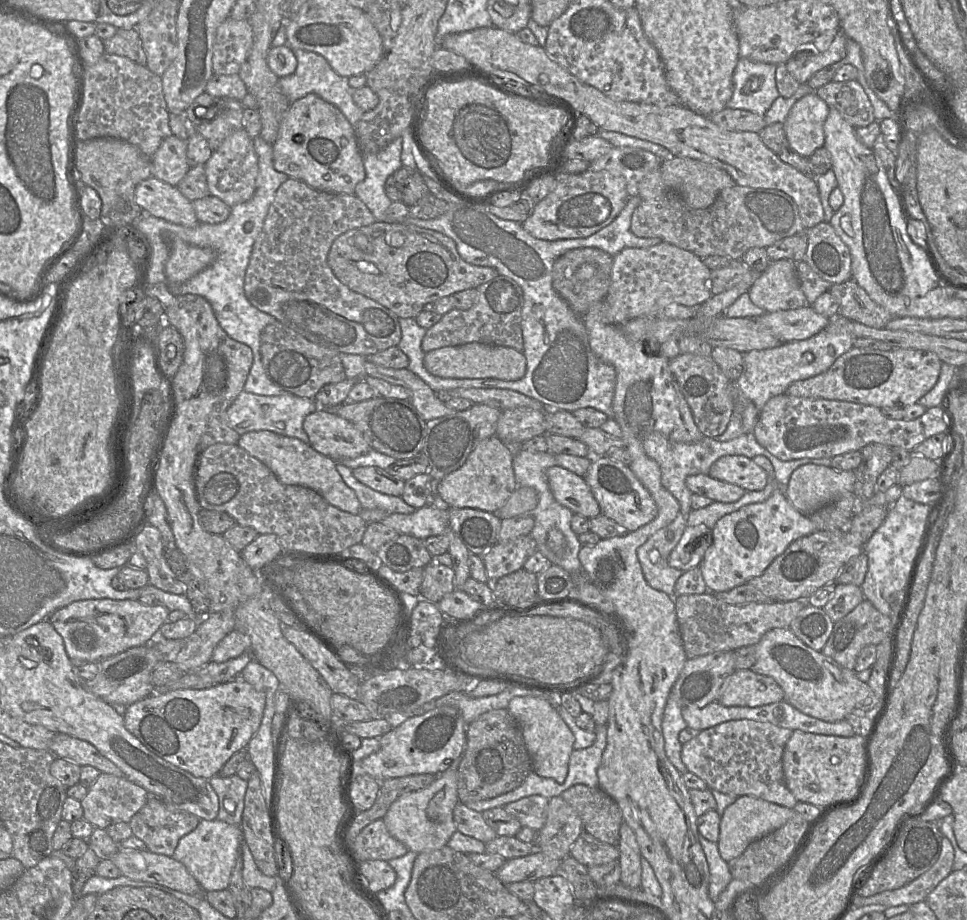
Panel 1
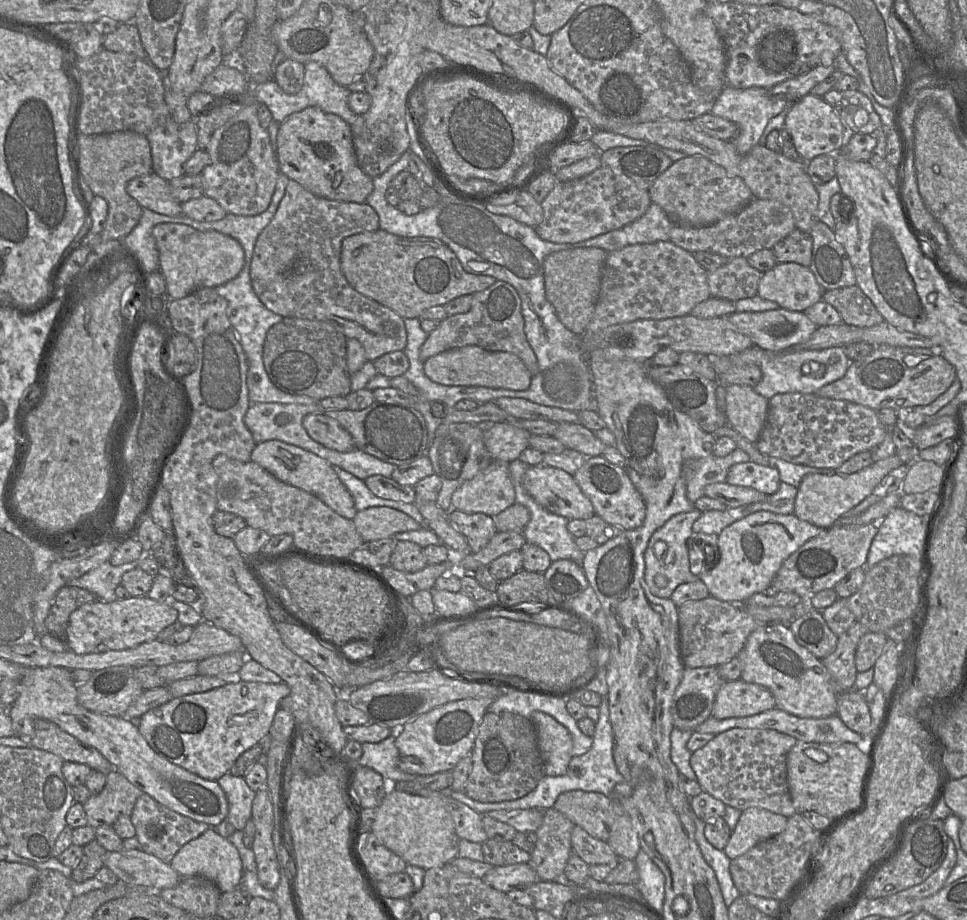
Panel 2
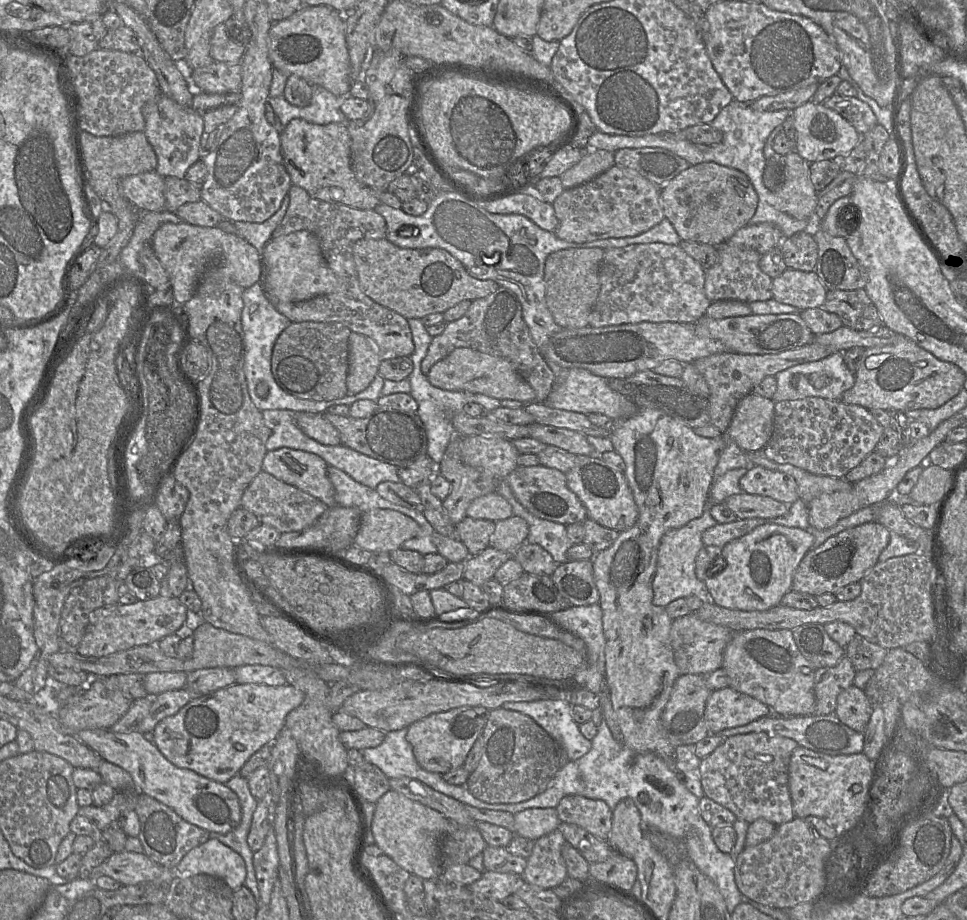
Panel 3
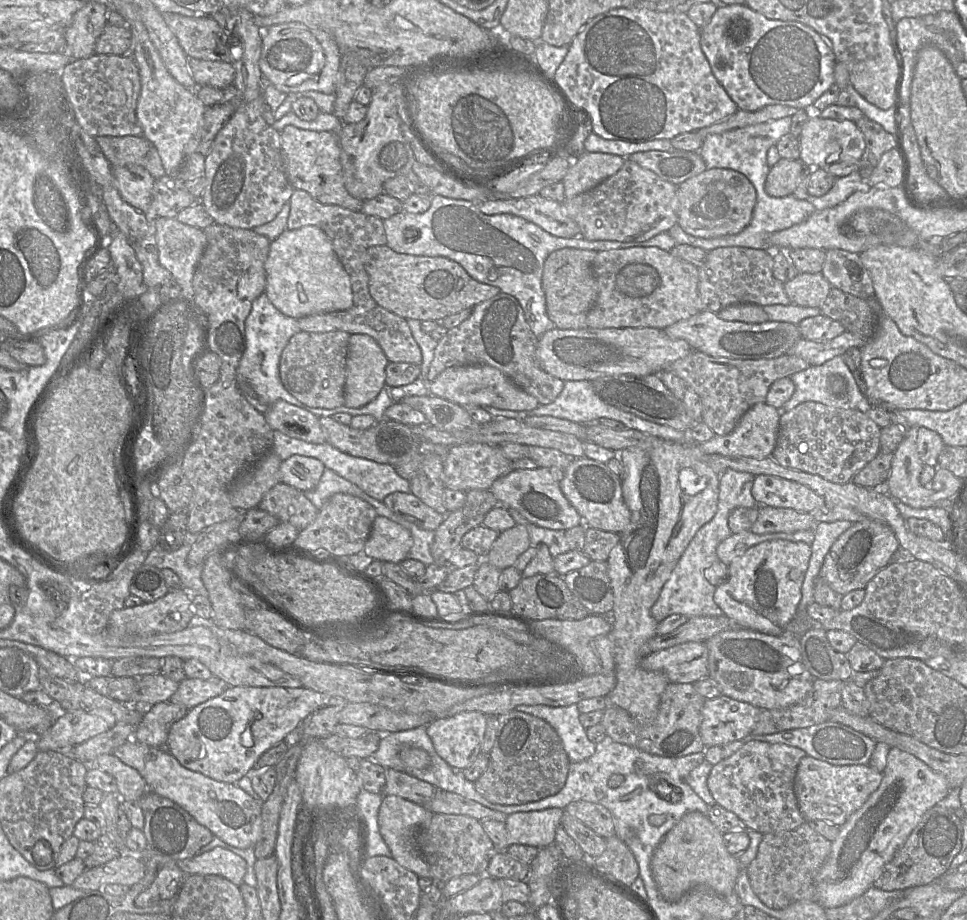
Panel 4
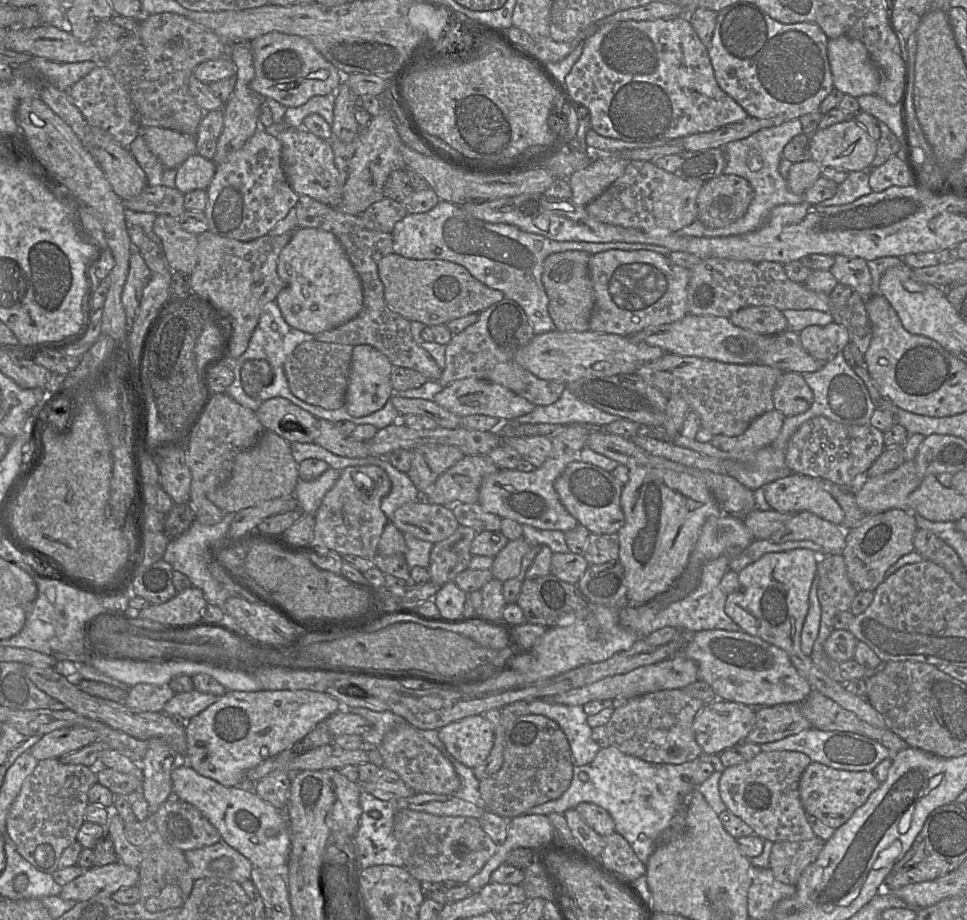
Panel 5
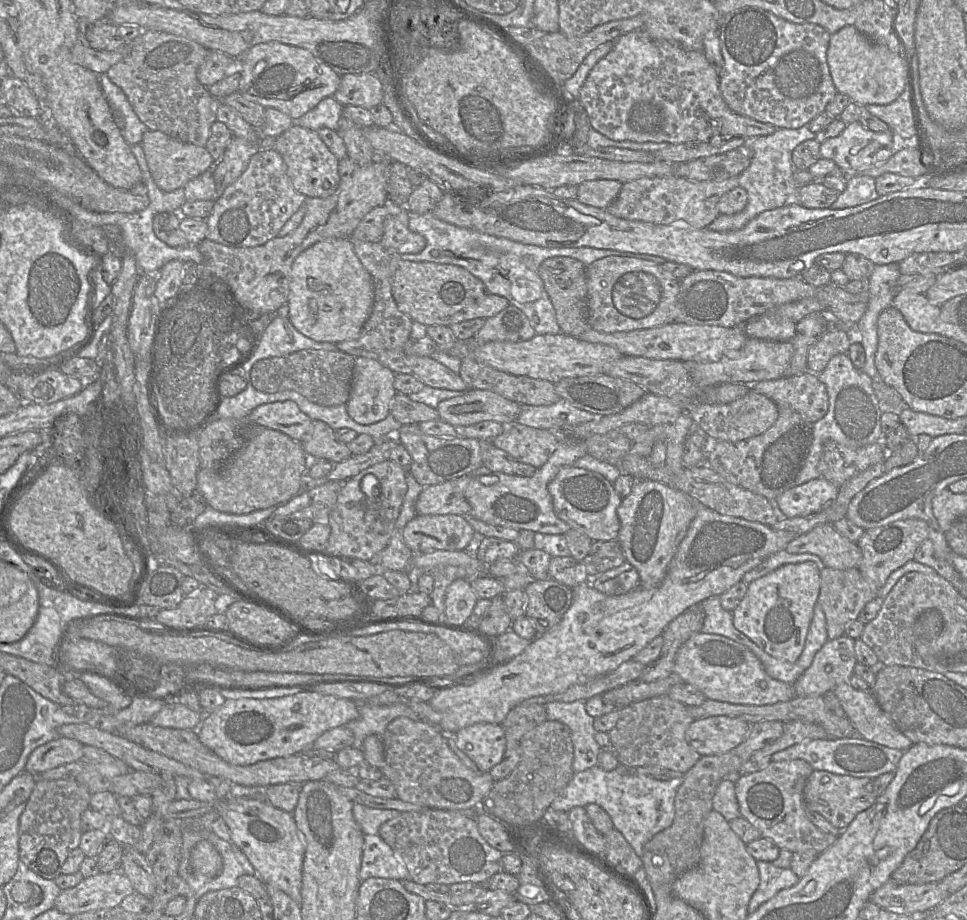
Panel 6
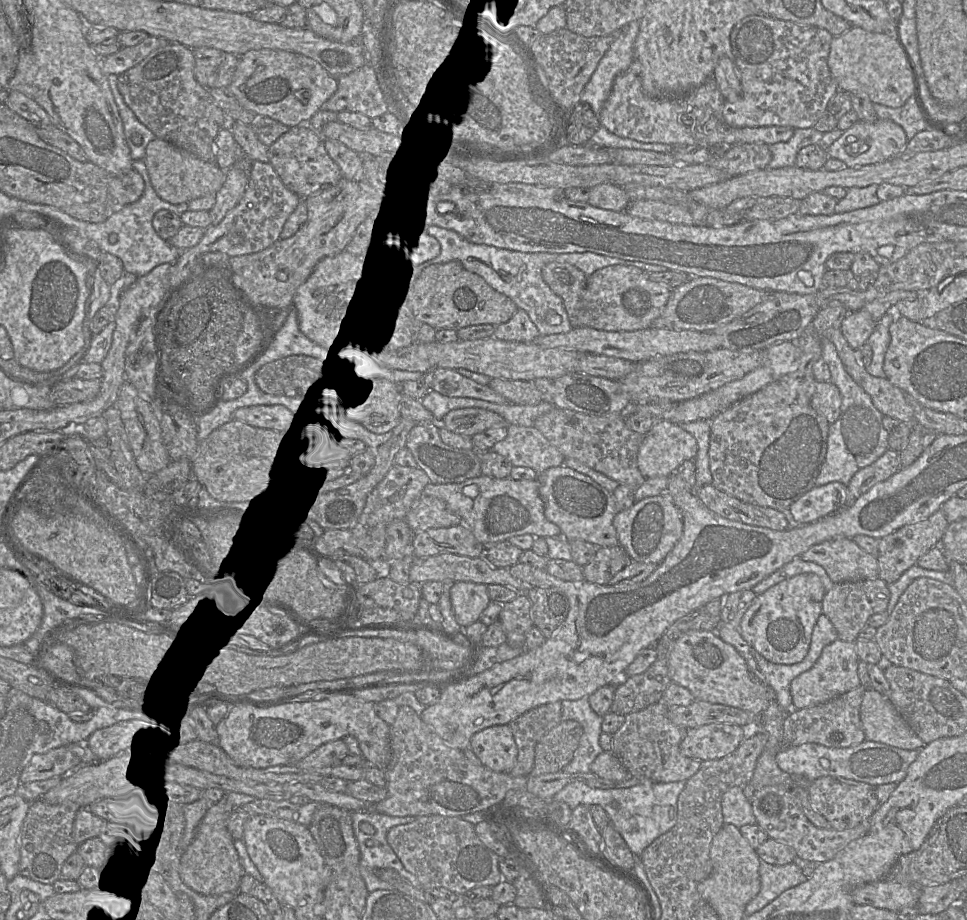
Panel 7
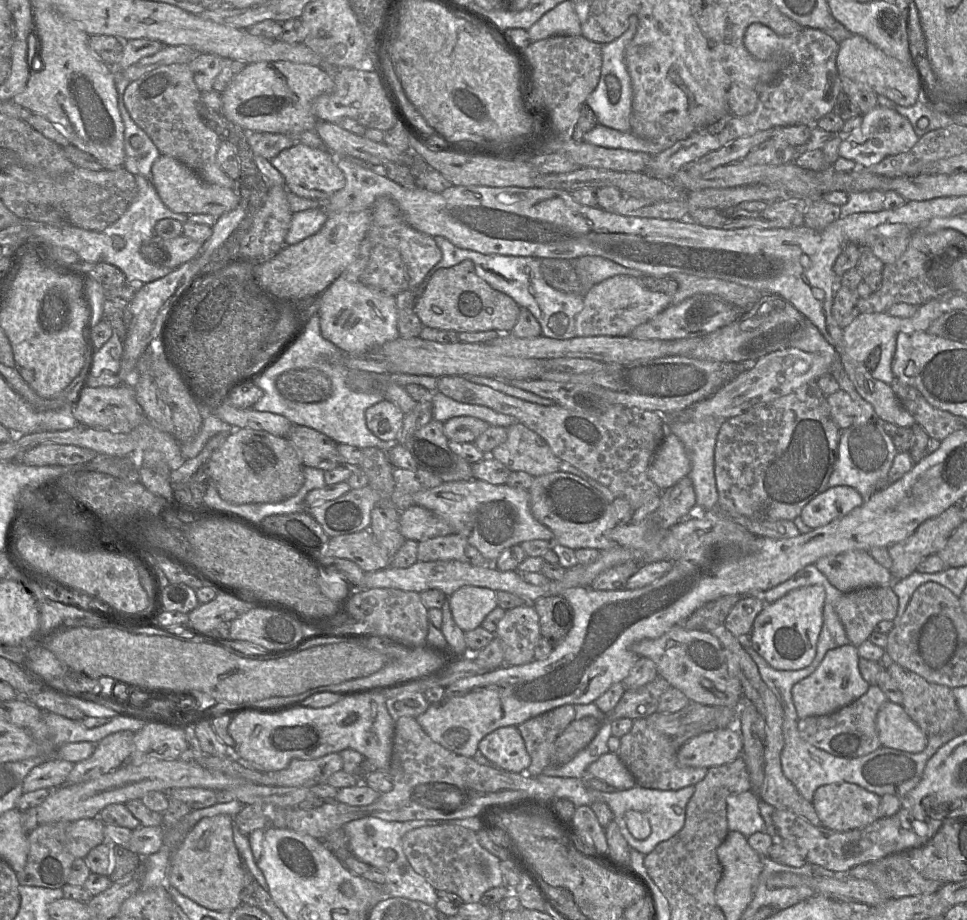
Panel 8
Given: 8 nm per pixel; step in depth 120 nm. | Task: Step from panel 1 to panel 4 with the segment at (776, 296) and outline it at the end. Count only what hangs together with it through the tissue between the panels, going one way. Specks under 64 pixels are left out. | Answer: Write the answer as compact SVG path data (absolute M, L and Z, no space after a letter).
M800 273L784 283L791 303L797 306L820 308L832 286L821 273Z

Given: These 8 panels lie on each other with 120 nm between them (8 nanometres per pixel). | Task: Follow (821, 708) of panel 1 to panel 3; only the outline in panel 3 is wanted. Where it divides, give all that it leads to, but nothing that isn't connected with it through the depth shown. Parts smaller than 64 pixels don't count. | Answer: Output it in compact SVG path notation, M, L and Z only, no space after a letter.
M759 628L735 632L725 648L722 668L730 678L730 687L763 702L771 709L771 714L793 717L812 715L815 712L814 678L816 668L801 654L790 629Z

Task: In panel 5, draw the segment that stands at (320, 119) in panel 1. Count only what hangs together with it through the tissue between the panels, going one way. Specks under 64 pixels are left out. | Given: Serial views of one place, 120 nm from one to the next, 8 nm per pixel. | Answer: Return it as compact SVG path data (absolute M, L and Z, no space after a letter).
M304 127L285 130L277 137L281 143L285 175L292 189L318 202L336 207L342 201L341 178L334 162L330 141L317 137Z

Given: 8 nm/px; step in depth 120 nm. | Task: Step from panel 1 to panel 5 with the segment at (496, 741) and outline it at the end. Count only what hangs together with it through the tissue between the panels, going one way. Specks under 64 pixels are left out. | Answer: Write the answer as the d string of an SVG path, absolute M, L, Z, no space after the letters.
M528 714L511 723L505 734L503 758L499 771L480 781L479 791L487 809L507 820L560 798L572 782L574 762L570 744L560 726L546 716Z

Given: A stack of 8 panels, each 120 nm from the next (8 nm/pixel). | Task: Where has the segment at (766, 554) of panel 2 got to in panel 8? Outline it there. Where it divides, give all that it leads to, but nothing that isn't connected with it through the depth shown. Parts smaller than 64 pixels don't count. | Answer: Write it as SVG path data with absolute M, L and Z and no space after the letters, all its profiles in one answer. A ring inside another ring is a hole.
M821 585L803 586L789 591L778 600L764 605L749 634L750 645L777 670L797 670L814 659L823 626L826 592ZM887 700L880 707L876 727L881 745L909 753L921 752L928 737L902 705Z

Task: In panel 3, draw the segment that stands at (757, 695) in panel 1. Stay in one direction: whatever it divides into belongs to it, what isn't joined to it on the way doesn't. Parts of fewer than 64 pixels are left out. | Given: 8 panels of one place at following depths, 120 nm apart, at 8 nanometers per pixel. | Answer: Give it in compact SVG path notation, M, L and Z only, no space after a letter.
M728 686L714 690L705 708L705 723L709 734L746 725L770 715L771 709L758 699Z

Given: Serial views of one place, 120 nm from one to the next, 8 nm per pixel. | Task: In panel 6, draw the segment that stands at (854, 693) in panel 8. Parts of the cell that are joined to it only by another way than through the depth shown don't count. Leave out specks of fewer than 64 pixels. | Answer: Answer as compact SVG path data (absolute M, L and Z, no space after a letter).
M847 635L829 639L811 665L793 684L795 697L824 696L841 683L849 683L857 663L855 640Z

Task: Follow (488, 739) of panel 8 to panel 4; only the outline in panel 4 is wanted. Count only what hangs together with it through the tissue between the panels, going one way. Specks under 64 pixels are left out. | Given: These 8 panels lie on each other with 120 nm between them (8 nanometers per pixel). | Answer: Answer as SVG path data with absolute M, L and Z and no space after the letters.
M478 711L460 712L432 720L426 730L437 754L452 768L464 770L481 753L487 718Z

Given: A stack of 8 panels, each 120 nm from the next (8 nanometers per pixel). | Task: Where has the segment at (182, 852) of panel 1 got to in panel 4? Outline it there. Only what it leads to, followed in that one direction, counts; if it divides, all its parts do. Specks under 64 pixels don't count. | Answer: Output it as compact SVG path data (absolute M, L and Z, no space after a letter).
M215 847L208 852L183 860L182 870L187 874L219 875L240 886L244 882L247 864L233 852Z

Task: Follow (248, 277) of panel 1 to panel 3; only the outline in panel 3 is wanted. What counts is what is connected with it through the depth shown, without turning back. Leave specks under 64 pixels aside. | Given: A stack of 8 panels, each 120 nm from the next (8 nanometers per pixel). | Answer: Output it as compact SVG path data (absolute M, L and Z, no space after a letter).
M294 184L291 185L288 196L288 209L272 237L299 230L313 233L319 240L322 255L334 273L337 283L334 292L299 302L283 302L266 293L275 309L291 322L339 322L352 332L370 338L381 361L411 356L414 352L414 343L408 320L399 313L376 303L361 290L353 259L352 247L356 241L386 238L386 223L383 217L375 210L359 210L340 203L318 200Z

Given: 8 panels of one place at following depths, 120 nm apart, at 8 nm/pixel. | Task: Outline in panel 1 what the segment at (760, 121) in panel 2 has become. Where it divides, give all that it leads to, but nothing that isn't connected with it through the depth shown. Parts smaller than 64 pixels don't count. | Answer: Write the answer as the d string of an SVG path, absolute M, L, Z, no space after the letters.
M740 57L733 73L733 94L726 108L748 110L761 116L780 96L776 87L776 65Z

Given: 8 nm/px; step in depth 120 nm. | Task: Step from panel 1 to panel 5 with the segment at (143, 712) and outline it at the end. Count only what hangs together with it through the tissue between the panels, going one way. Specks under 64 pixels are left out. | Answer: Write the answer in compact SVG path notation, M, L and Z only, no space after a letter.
M311 690L227 691L185 723L186 765L226 787L237 787L246 772L290 748L342 707L326 692Z

